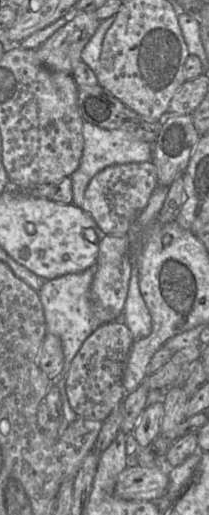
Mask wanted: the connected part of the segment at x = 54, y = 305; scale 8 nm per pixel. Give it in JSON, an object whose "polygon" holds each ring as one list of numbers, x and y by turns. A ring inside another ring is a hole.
{"polygon":[[91,267,80,273,66,274,46,280,38,292,46,320,47,333,58,336,62,342,64,366,59,378,52,382,59,388,63,415,67,424,79,418,71,408,66,393,66,376,70,369,71,362,89,335,101,325,116,320,116,317,114,317,111,312,96,307,93,304,90,289,94,272,95,267]]}

